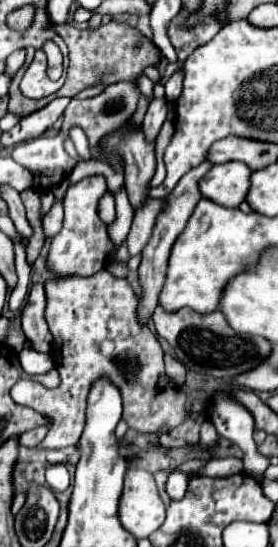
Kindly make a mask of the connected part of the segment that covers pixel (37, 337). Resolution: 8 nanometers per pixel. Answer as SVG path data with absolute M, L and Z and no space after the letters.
M32 286L22 310L22 328L30 346L38 352L52 350L52 334L44 320L44 308L46 308L44 286Z

